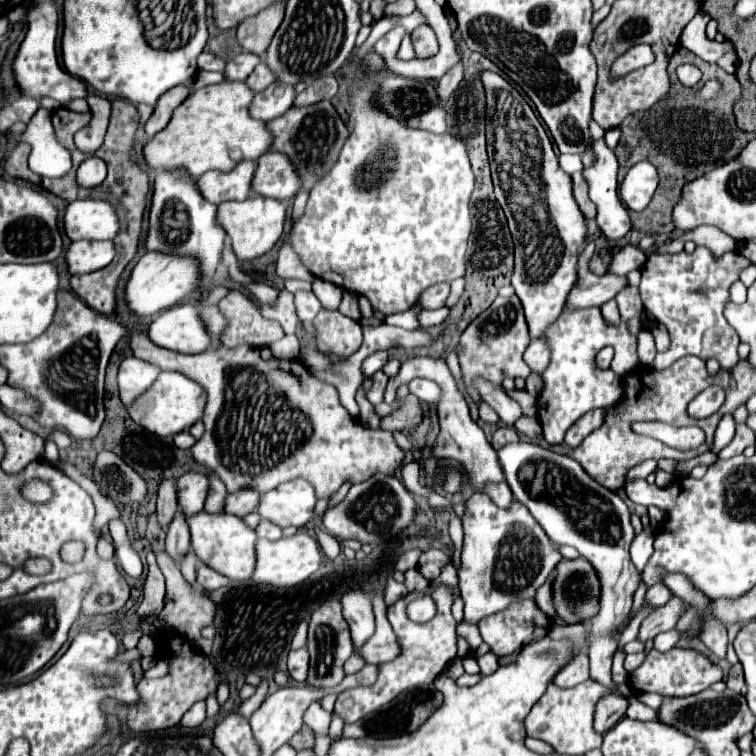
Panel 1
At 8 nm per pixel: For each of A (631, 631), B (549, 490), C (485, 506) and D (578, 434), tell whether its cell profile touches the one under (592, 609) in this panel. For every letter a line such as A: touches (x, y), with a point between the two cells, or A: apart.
A: apart
B: touches (599, 583)
C: touches (553, 569)
D: apart

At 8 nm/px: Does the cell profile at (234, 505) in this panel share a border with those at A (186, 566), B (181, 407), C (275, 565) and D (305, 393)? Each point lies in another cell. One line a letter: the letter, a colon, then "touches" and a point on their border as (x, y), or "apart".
A: apart
B: apart
C: apart
D: touches (246, 487)

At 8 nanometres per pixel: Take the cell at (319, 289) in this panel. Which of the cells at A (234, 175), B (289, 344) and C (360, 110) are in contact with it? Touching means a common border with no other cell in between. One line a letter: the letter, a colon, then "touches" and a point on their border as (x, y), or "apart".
A: apart
B: apart
C: touches (331, 283)

